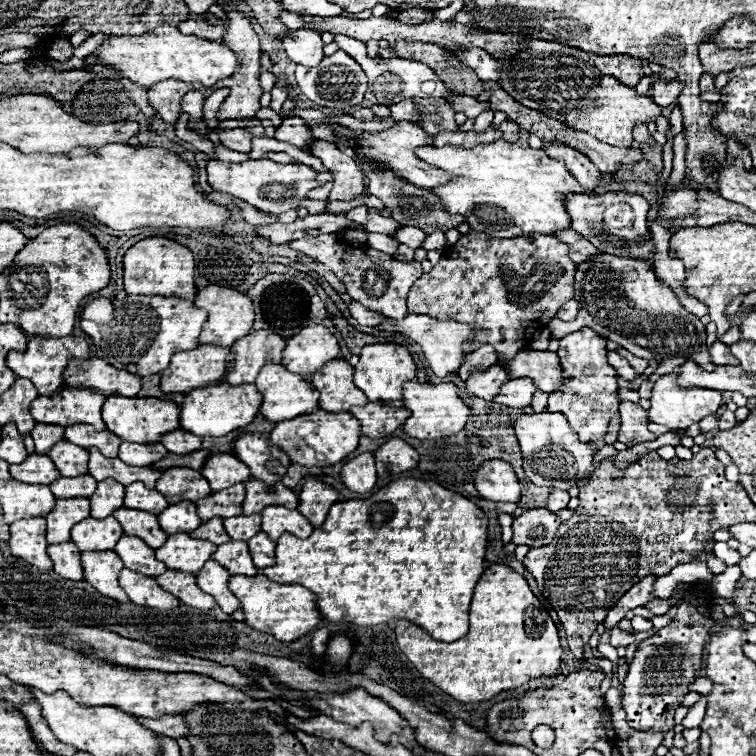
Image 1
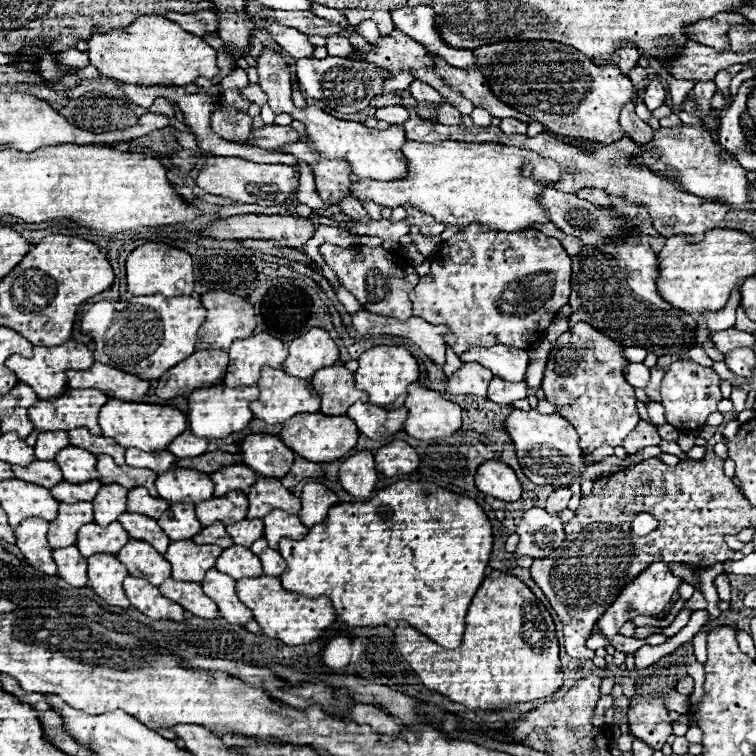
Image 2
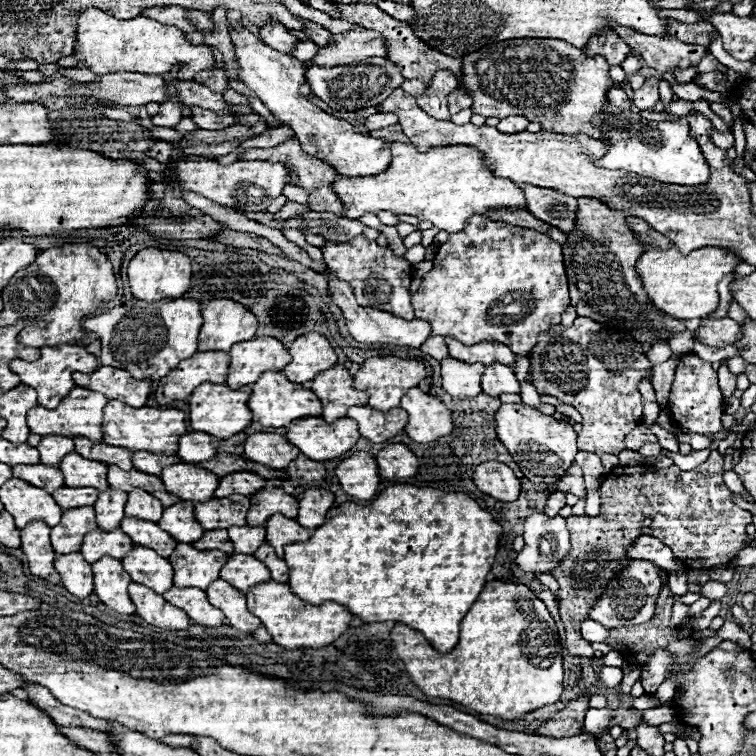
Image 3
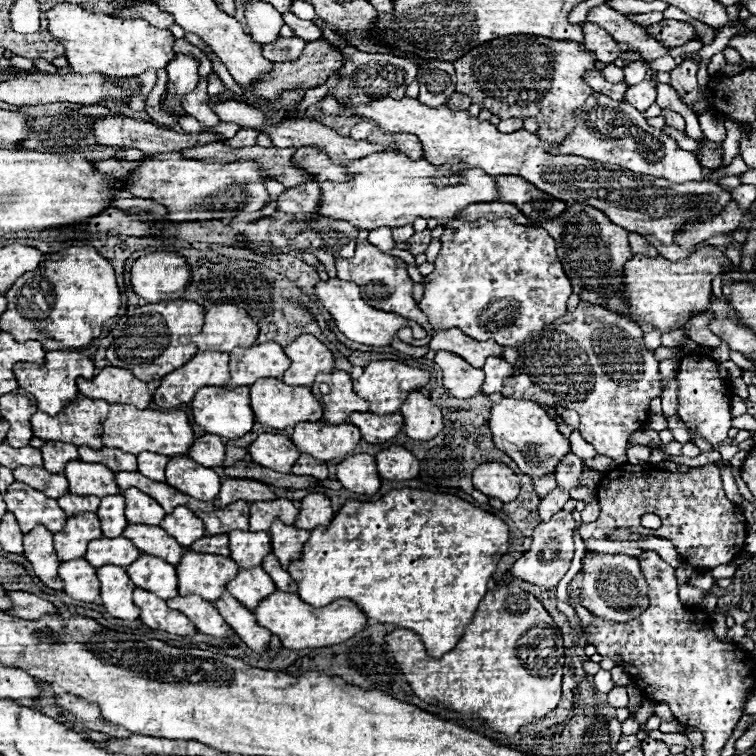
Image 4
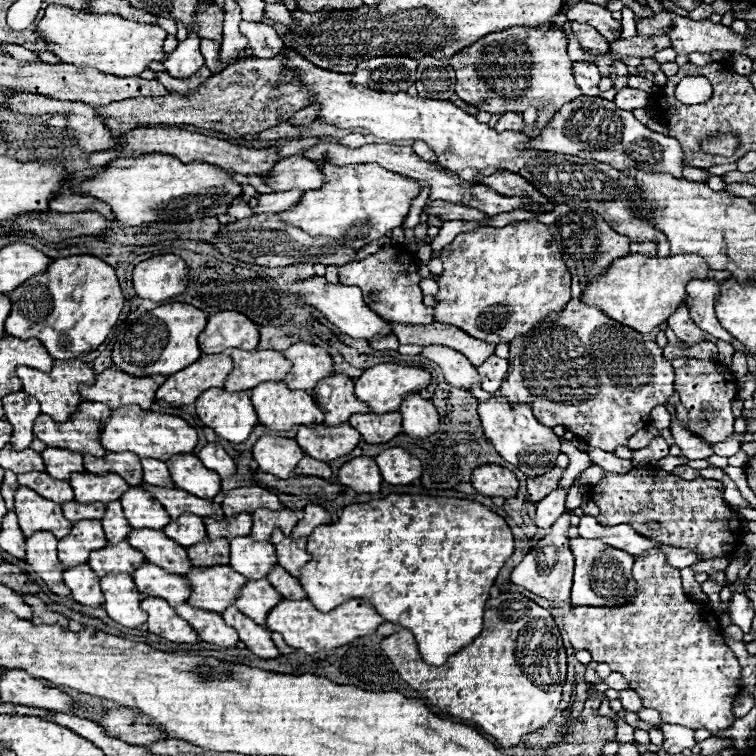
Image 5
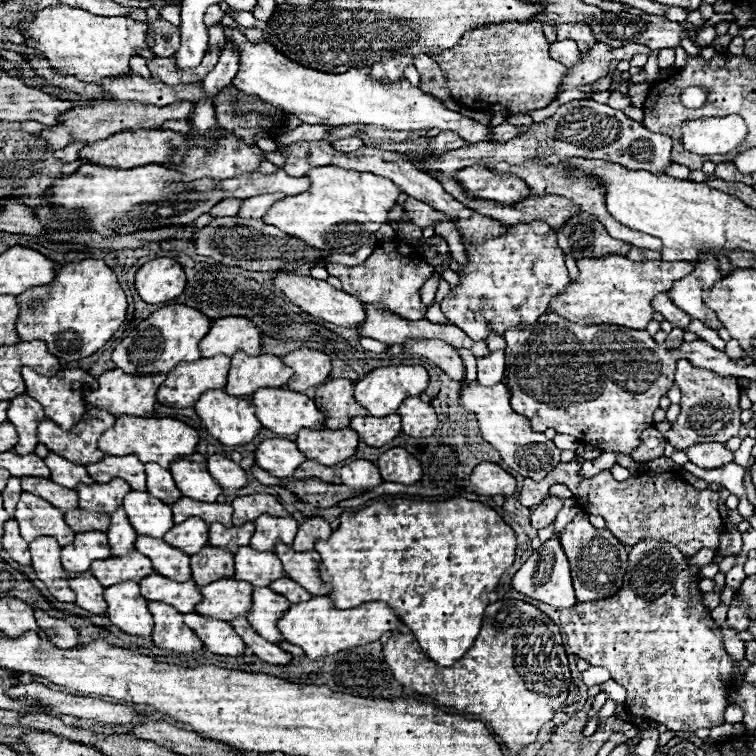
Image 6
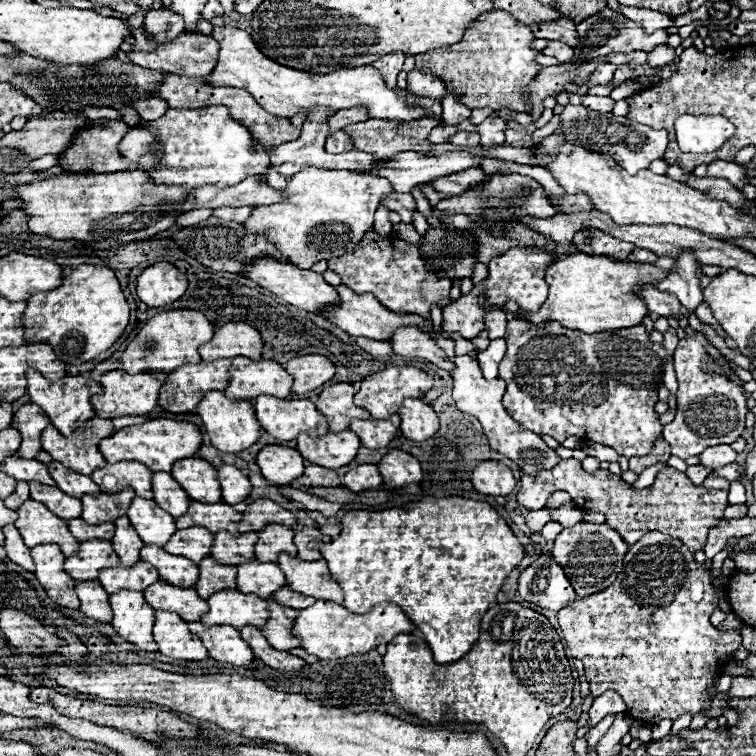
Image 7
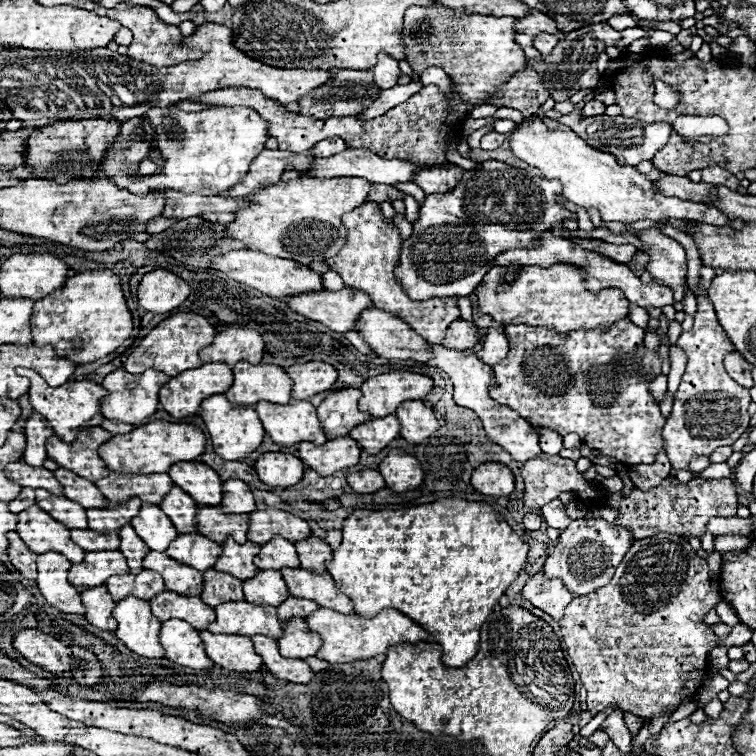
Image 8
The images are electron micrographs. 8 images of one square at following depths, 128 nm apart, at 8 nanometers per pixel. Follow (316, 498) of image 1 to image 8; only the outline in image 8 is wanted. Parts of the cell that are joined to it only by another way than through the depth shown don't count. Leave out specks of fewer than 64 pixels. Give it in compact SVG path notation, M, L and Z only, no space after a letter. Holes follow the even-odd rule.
M310 536L302 542L296 542L296 552L300 558L300 566L304 570L312 570L316 574L326 572L326 562L332 560L332 550L320 538Z

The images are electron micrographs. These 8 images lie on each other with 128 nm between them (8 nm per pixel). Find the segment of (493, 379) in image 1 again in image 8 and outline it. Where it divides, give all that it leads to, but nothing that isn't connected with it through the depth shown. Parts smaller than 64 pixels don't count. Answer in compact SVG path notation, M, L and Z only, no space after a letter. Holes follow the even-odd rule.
M374 306L360 314L356 332L382 358L416 362L432 358L432 350L424 338L420 338L406 322L400 322L400 318L392 318L392 314L384 314Z

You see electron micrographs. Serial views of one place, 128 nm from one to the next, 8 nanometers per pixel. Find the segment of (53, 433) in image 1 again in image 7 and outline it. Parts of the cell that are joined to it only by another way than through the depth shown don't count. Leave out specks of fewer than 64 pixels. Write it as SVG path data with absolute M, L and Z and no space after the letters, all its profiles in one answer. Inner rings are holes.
M50 462L48 464L50 476L56 480L56 486L64 492L70 494L74 498L82 498L84 494L100 494L100 488L92 482L90 476L84 474L76 474L74 470L68 470L66 466L60 466L60 462Z

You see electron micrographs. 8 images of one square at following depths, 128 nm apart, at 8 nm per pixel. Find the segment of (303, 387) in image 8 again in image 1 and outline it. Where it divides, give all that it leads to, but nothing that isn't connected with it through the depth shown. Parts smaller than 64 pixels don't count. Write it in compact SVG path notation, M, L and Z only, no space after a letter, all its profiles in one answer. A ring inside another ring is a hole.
M308 326L286 340L282 364L300 376L314 374L328 360L338 358L338 340L324 326Z

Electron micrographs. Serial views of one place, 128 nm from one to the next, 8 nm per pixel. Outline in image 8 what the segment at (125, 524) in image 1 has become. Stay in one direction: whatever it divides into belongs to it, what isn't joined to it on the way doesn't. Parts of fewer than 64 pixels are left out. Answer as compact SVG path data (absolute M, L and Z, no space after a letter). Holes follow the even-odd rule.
M150 552L144 558L144 568L156 570L164 578L166 590L172 590L176 594L202 594L202 572L168 558L164 552Z

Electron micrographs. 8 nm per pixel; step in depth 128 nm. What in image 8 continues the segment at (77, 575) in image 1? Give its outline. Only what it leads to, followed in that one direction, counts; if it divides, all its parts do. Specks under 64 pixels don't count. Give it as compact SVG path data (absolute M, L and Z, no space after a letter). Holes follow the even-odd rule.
M94 586L90 590L84 590L80 596L86 606L86 620L100 630L116 632L116 620L112 618L116 602L108 594L106 586Z

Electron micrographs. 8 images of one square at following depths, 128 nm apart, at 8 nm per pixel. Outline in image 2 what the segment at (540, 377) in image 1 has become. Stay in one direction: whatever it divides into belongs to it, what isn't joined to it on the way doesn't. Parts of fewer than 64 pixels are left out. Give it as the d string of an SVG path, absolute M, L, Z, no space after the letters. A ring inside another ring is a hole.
M504 344L488 348L472 348L460 356L462 362L478 362L492 370L492 374L506 378L508 382L522 382L528 368L528 352L514 350Z

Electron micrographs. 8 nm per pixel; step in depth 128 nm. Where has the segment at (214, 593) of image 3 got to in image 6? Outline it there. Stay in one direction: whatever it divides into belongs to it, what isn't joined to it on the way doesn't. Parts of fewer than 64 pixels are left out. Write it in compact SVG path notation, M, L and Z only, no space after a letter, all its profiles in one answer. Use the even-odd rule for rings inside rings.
M236 618L236 620L230 622L230 624L232 624L232 628L238 632L238 636L244 640L244 644L250 646L252 652L254 652L260 660L264 660L264 662L268 662L268 664L288 664L288 662L292 662L292 654L280 650L278 644L272 644L272 642L266 642L264 638L260 638L260 636L252 630L252 626L248 624L246 618Z

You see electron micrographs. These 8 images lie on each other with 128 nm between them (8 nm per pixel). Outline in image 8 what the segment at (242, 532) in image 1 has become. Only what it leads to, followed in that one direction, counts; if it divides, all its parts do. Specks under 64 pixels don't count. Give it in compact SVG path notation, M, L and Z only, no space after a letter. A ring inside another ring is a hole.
M260 570L252 580L244 580L246 602L260 602L264 606L280 606L290 594L276 570Z

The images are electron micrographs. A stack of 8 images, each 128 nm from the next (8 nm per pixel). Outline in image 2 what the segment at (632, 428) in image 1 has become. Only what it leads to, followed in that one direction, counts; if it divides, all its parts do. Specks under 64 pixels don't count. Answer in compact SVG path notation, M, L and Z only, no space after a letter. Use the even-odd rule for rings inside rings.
M640 420L638 426L632 430L632 434L628 434L628 438L624 438L622 446L626 448L628 454L634 454L634 452L638 452L638 450L642 450L646 446L658 446L660 440L662 438L658 436L656 428L646 424L644 420Z

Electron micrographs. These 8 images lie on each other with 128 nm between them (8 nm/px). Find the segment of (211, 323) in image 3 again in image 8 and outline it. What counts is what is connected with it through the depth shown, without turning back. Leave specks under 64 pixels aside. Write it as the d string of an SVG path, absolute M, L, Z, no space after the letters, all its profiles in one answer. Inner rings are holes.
M226 328L224 332L218 332L214 342L206 348L200 350L200 358L204 362L224 362L224 364L230 364L234 366L236 362L250 362L250 364L260 364L262 362L262 356L264 356L264 342L262 342L262 336L256 332L256 330L250 330L250 328Z

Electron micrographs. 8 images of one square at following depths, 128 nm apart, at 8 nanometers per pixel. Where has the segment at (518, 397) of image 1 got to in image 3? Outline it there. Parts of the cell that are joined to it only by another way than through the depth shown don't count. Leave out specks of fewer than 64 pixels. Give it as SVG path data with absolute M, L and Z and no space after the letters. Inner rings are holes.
M492 364L486 368L482 378L482 390L488 396L500 396L500 394L518 394L520 384L514 376L514 370L504 364Z

